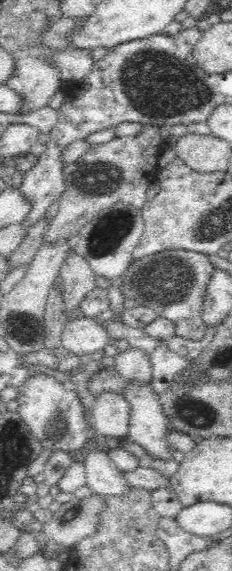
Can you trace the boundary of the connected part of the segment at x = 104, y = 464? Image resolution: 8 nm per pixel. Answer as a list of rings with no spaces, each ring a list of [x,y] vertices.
[[[89,447],[90,452],[84,458],[85,483],[94,494],[101,496],[126,495],[131,485],[124,474],[112,463],[112,460],[100,447]]]

